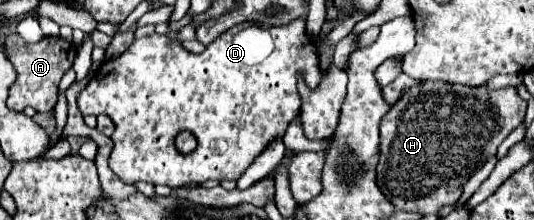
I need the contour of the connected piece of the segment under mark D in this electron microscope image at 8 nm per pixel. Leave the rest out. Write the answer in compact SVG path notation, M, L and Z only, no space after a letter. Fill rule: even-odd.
M303 18L287 26L263 30L243 24L233 26L213 40L205 52L195 56L187 52L179 40L169 44L167 36L151 34L135 40L117 60L101 64L93 80L77 96L77 106L81 114L107 114L113 120L115 132L111 136L113 150L109 166L127 184L143 180L179 188L205 180L239 180L253 158L259 156L267 144L283 138L289 122L299 114L301 100L295 86L299 70L305 72L307 86L315 90L321 82L319 52L305 32ZM183 130L189 130L197 138L195 152L181 154L175 148L175 138Z

